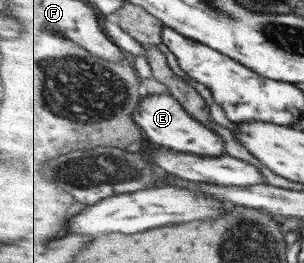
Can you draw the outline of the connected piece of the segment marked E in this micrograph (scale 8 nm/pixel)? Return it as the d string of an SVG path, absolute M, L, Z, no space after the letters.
M167 91L160 95L148 95L143 97L141 105L135 109L133 118L139 127L142 128L146 137L153 143L167 148L191 155L203 157L225 157L223 139L199 120L193 119L183 105L170 95Z

